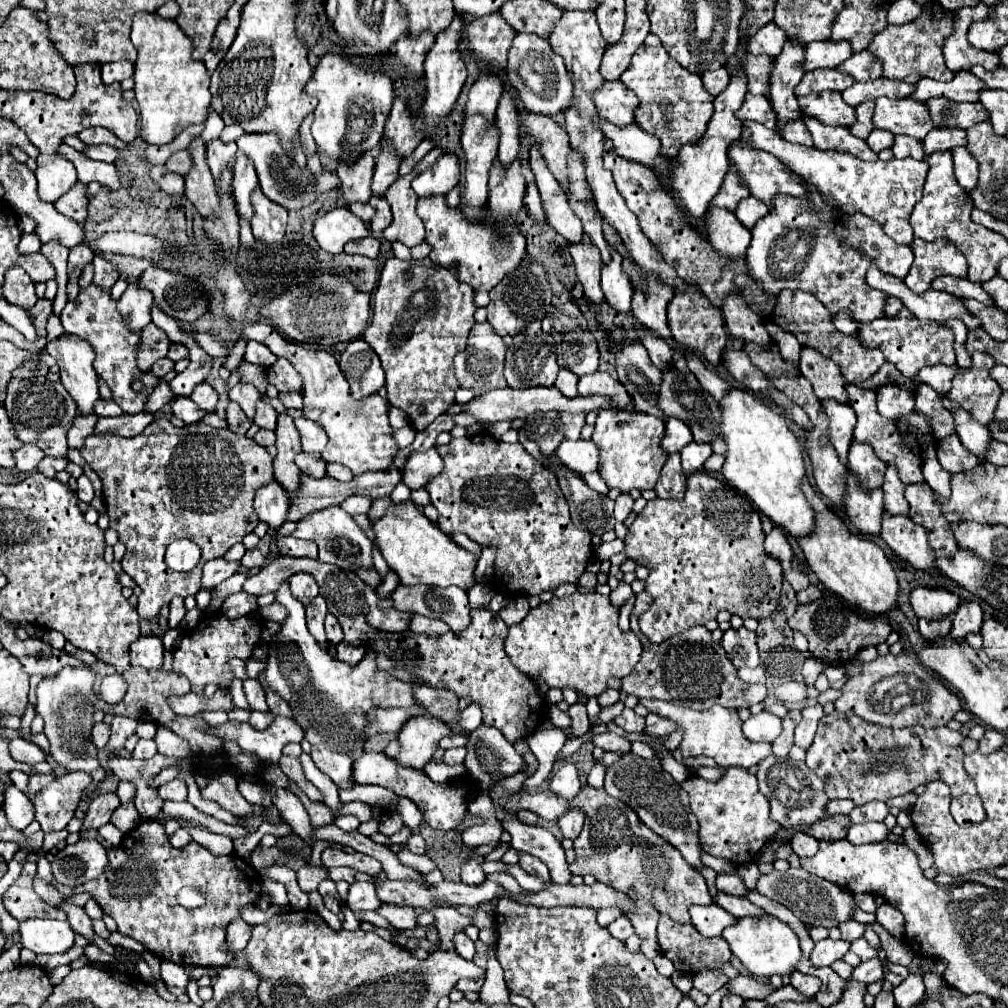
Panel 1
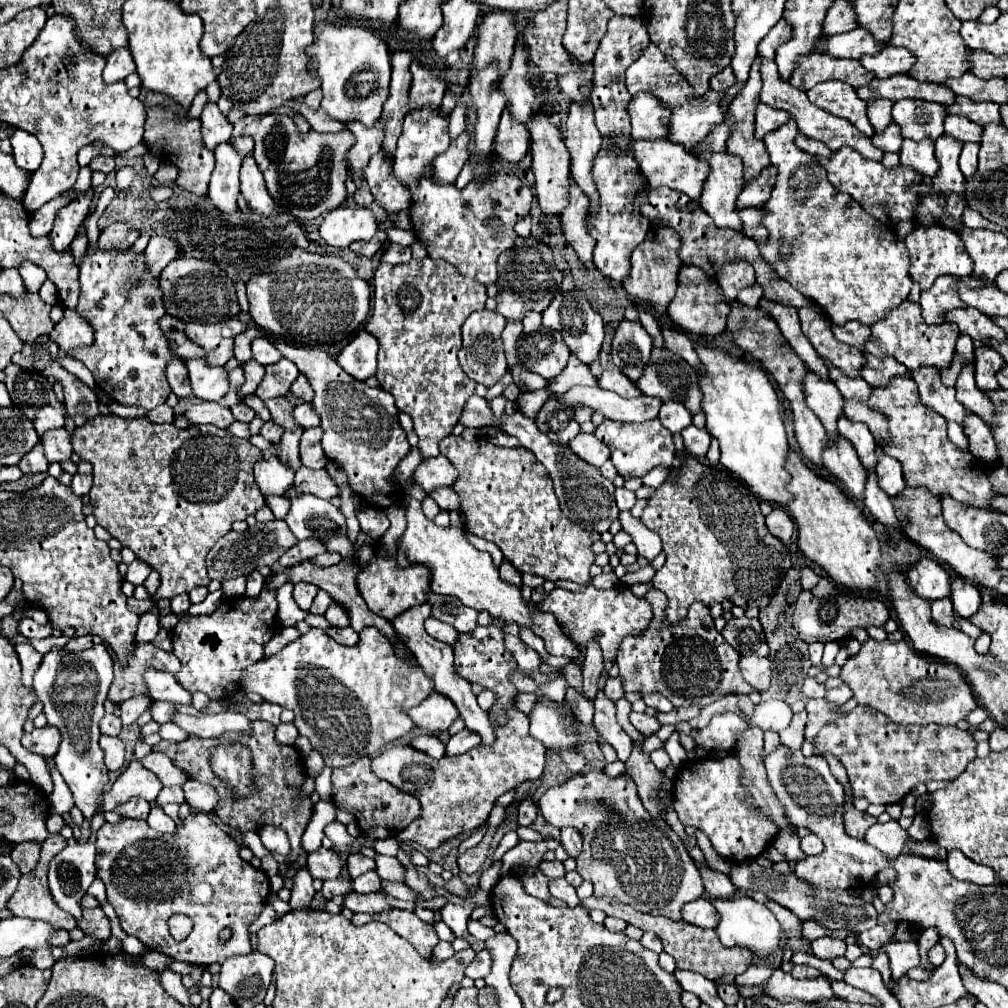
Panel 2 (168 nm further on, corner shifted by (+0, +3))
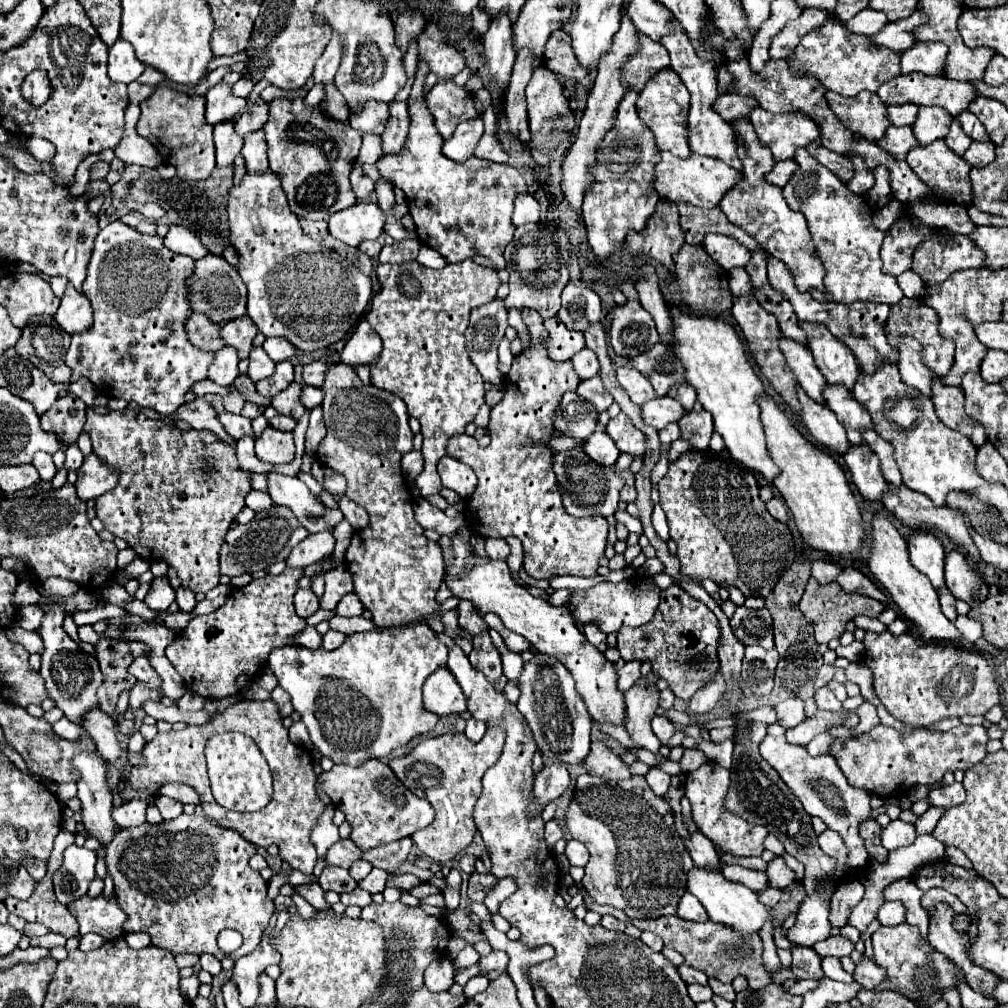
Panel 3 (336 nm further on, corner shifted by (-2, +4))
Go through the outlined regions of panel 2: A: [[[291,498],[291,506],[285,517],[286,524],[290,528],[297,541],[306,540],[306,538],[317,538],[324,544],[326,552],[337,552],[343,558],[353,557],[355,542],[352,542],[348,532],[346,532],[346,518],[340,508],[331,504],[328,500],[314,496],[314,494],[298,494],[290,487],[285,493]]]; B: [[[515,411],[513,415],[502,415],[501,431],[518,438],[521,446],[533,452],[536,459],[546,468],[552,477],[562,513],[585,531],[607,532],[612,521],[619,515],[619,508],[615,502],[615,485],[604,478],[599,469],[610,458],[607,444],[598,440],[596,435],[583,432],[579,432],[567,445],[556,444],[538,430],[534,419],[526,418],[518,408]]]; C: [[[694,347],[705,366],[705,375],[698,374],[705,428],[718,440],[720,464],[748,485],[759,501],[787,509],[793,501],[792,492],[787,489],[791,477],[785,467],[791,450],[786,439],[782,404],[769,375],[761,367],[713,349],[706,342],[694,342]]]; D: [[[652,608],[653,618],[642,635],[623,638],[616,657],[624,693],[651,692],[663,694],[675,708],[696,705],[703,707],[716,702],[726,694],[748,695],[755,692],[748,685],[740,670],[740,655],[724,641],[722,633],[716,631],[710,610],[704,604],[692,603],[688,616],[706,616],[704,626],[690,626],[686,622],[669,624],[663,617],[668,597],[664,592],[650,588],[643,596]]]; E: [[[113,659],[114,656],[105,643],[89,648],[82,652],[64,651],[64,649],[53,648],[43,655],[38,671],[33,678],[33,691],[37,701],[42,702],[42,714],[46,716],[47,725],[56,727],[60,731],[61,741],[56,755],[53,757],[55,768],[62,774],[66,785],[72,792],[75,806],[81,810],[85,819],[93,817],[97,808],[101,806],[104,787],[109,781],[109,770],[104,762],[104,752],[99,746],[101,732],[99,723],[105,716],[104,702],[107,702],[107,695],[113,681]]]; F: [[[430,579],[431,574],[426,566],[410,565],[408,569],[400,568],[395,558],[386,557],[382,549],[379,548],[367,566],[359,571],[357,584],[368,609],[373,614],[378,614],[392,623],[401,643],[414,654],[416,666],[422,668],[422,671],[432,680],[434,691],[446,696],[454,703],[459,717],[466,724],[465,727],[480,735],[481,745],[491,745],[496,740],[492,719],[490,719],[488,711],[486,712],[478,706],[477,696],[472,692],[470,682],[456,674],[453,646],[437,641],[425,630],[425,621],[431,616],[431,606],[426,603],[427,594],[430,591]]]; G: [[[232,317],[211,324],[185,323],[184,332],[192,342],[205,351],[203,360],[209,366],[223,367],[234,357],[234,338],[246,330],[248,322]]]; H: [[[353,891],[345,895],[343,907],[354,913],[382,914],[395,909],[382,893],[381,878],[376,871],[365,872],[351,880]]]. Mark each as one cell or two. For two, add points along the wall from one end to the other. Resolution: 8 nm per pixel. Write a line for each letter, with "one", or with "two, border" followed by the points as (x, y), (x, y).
A: one
B: two, border (566, 445), (580, 458), (598, 468)
C: one
D: one
E: one
F: two, border (425, 603), (405, 609), (389, 620)
G: one
H: two, border (352, 891), (358, 893), (381, 891)

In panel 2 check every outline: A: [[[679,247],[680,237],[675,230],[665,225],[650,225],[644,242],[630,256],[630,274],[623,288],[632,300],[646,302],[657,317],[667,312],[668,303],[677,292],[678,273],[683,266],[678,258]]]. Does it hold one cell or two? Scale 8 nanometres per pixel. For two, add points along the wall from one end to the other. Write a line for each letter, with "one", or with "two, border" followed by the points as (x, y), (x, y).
A: one

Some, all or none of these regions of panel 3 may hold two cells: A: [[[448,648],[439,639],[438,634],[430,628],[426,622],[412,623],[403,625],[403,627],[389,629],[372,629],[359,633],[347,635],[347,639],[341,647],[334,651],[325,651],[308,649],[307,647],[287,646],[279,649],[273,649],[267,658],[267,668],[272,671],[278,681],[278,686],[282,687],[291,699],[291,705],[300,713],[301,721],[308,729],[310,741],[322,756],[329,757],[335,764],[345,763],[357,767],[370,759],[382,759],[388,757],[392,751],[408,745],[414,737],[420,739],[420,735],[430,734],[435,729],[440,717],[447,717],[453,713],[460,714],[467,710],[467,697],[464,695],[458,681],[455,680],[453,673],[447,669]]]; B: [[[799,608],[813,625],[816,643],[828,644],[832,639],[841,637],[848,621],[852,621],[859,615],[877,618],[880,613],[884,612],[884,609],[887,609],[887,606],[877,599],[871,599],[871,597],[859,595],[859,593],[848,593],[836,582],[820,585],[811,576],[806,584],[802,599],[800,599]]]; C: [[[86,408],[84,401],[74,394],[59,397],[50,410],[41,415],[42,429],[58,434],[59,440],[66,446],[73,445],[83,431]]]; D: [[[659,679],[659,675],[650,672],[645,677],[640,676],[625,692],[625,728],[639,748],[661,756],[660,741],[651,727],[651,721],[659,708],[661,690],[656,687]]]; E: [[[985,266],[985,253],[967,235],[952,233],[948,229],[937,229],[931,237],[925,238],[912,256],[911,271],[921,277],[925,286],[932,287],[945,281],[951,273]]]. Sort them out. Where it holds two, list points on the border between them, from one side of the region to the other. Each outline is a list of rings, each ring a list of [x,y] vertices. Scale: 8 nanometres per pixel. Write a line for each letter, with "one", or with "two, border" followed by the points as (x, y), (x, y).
A: two, border (445, 666), (435, 670), (422, 685), (422, 704), (428, 710), (440, 716)
B: one
C: one
D: one
E: one

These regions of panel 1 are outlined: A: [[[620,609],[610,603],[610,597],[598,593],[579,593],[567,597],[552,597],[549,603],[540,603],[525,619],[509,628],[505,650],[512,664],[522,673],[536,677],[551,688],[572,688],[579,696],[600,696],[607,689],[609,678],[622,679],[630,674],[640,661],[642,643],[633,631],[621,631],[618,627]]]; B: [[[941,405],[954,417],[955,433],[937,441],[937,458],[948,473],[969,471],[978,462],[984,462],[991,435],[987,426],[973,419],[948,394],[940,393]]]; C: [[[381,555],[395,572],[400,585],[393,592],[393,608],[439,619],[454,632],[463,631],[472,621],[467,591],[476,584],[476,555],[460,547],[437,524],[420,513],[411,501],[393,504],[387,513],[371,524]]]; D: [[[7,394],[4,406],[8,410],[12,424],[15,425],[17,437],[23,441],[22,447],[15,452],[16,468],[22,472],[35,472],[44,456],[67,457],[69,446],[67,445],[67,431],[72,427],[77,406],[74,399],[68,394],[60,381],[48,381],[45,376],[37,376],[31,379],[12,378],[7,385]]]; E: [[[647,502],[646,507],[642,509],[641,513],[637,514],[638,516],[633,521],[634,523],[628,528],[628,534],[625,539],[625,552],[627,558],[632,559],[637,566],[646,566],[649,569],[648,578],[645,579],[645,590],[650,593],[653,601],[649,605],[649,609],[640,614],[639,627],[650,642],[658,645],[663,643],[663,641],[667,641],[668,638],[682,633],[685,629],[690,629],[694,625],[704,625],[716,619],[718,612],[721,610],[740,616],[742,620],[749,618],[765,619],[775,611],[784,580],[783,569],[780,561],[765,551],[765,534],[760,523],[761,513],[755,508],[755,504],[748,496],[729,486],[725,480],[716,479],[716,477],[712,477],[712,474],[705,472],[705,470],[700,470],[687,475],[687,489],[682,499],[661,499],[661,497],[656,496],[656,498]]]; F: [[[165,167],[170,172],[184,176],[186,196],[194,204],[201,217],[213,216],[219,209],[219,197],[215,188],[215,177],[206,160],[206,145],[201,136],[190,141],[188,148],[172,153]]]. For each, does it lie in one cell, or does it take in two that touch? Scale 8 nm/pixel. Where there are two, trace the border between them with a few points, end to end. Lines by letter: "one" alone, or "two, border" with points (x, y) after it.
A: one
B: two, border (955, 433), (966, 447), (979, 461)
C: two, border (400, 584), (430, 584), (442, 587), (455, 585), (466, 592)
D: two, border (23, 444), (26, 442), (34, 444), (45, 455)
E: one
F: two, border (187, 148), (191, 165), (184, 176)

